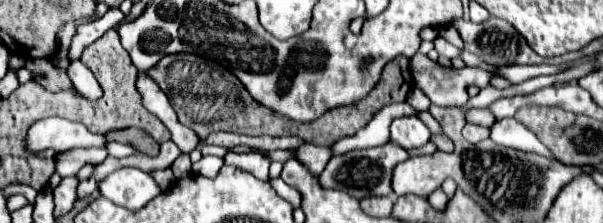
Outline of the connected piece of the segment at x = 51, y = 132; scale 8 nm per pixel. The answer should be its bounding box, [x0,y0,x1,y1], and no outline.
[24,118,108,154]

